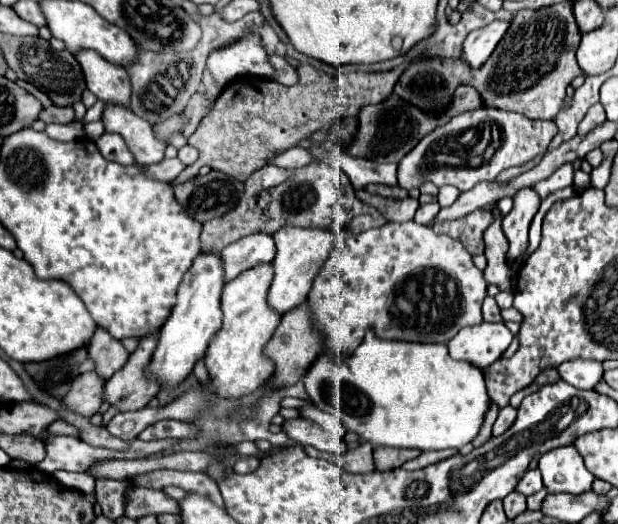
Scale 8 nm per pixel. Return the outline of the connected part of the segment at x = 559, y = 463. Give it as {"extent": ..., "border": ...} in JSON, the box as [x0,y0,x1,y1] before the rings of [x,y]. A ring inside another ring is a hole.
{"extent":[539,445,593,493],"border":[[[575,445],[557,447],[541,455],[539,471],[543,475],[543,485],[549,493],[585,493],[591,489],[593,475],[587,471],[583,457]]]}

